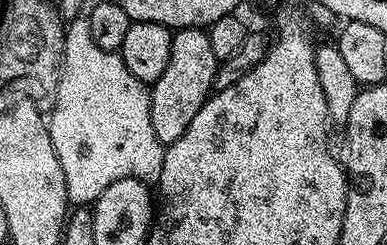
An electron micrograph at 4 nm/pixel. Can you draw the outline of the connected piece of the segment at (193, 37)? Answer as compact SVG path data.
M180 28L173 33L170 64L166 64L166 72L150 86L150 124L154 124L154 136L158 136L160 142L167 144L178 140L178 136L190 128L190 120L198 116L213 93L217 65L214 48L210 48L210 40L203 29Z

